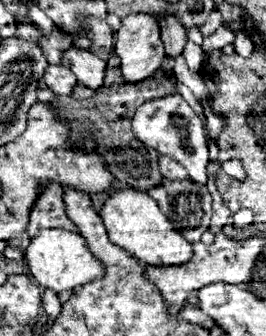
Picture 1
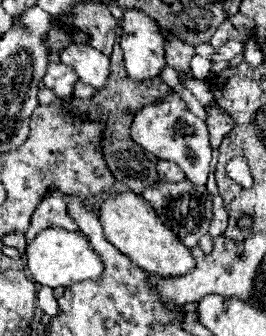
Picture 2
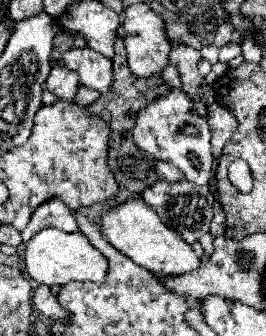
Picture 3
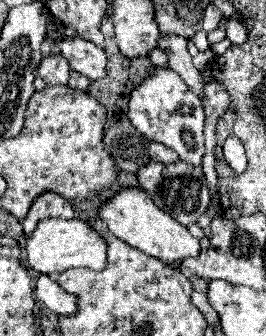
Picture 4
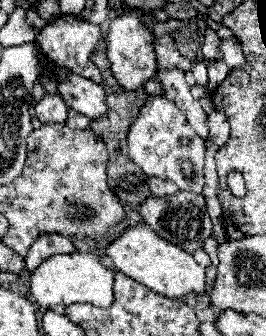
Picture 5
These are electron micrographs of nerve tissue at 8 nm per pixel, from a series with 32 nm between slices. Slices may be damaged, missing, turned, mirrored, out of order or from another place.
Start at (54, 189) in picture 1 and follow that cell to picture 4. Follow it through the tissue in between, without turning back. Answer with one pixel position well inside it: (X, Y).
(50, 205)

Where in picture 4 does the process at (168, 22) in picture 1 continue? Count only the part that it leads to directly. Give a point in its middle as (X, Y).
(180, 62)

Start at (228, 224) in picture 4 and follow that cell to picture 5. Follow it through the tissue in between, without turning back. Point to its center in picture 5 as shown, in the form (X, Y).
(245, 280)

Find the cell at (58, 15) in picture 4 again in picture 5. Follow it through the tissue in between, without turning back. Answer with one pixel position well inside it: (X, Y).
(69, 41)

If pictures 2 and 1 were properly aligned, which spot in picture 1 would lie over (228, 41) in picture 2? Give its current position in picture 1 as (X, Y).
(218, 29)

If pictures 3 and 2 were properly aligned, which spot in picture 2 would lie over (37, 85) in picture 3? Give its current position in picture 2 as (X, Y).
(34, 83)

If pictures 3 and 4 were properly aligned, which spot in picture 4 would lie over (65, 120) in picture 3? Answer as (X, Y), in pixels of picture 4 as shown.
(57, 105)

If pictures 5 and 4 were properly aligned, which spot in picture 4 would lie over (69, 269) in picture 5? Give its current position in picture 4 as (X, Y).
(66, 233)

